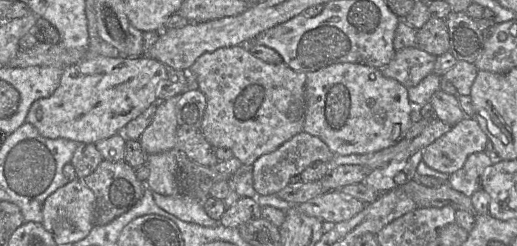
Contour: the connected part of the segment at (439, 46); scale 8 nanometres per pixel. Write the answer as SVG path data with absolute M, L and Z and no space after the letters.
M429 18L416 31L416 46L435 57L449 52L450 39L445 19Z

